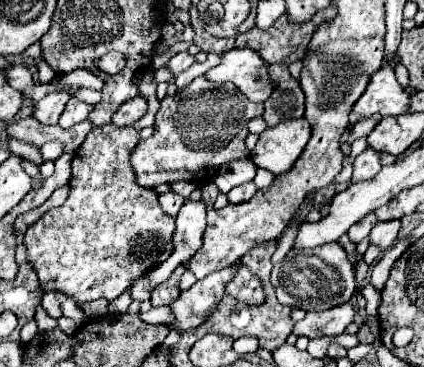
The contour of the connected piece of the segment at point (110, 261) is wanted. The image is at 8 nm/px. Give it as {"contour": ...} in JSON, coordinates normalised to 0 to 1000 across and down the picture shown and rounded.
{"contour":[[[344,199],[325,232],[330,253],[344,253],[344,270],[354,281],[344,319],[307,346],[274,346],[264,335],[222,346],[203,384],[184,401],[175,433],[170,433],[170,488],[165,488],[165,526],[156,553],[142,564],[127,564],[108,575],[85,608],[66,619],[57,635],[57,673],[66,695],[66,717],[90,749],[99,793],[132,793],[146,798],[160,815],[175,815],[189,831],[226,820],[236,809],[269,820],[283,798],[292,798],[311,760],[321,760],[330,744],[340,744],[354,728],[368,728],[377,711],[387,711],[406,684],[406,629],[410,629],[410,597],[392,586],[373,553],[373,526],[363,515],[340,515],[321,499],[316,466],[307,455],[307,417],[325,395],[325,351],[340,341],[363,335],[363,313],[377,292],[377,275],[368,270],[368,226],[358,221],[358,199]]]}

